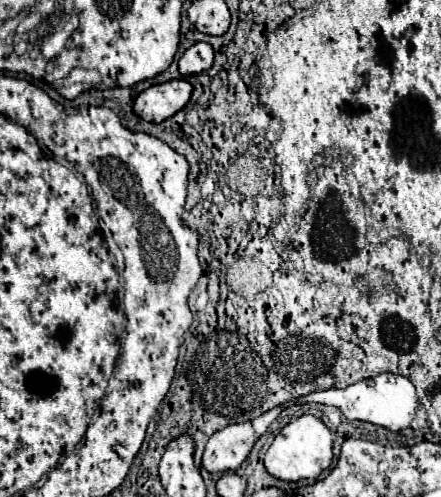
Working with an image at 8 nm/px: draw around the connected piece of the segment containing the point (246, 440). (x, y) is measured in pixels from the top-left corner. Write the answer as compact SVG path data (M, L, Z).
M278 405L254 421L246 423L234 423L220 431L216 431L204 449L202 465L210 473L218 471L234 471L242 465L242 461L248 457L252 445L260 439L260 435L270 427L270 423L282 413L284 405Z

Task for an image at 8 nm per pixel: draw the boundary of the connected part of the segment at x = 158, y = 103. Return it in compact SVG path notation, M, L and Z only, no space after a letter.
M184 79L166 81L162 85L154 85L142 91L134 101L134 113L144 121L162 123L172 117L190 101L192 85Z

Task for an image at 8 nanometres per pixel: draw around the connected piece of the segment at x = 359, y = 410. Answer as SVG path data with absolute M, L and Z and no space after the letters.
M380 373L376 377L370 379L362 379L346 389L326 389L326 391L314 391L310 395L304 395L300 399L296 399L294 403L322 403L322 405L334 405L338 407L348 419L358 419L358 421L366 421L372 425L380 425L386 427L390 431L400 431L406 429L410 425L410 421L414 419L416 407L418 407L418 397L416 397L416 389L414 385L398 375L398 373Z

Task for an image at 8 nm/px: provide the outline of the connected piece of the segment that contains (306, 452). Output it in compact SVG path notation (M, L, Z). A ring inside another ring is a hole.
M302 415L292 419L272 441L270 449L264 455L264 465L270 475L282 481L300 481L316 479L332 463L332 433L330 429L314 415Z

